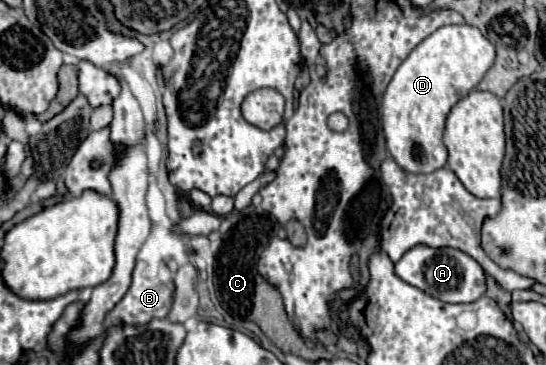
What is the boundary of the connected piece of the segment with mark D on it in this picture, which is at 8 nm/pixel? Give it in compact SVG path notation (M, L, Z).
M447 25L439 27L435 33L431 33L427 39L423 39L411 55L399 65L395 71L385 97L383 97L383 131L387 137L387 149L391 157L409 173L431 173L447 163L447 147L443 143L443 131L445 131L445 121L447 113L457 105L467 93L471 93L485 73L493 67L497 59L495 45L479 33L473 25Z

